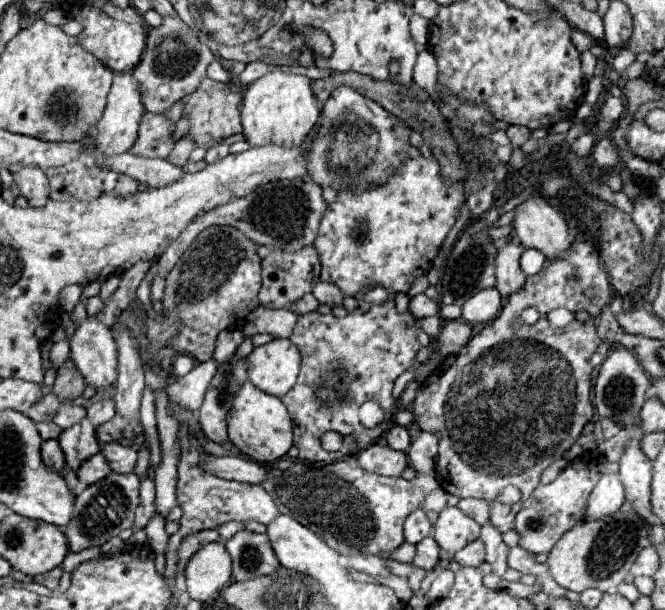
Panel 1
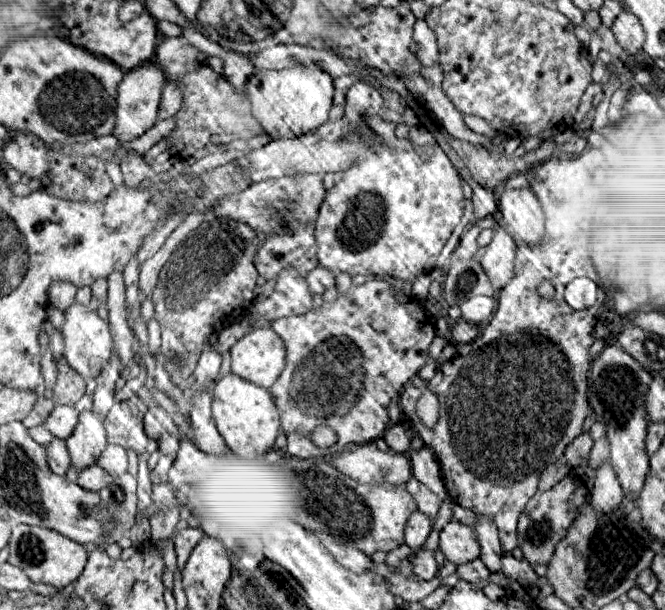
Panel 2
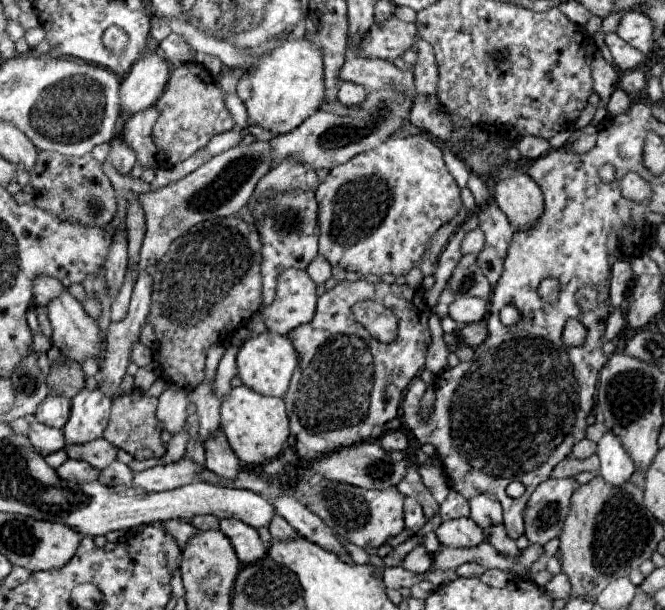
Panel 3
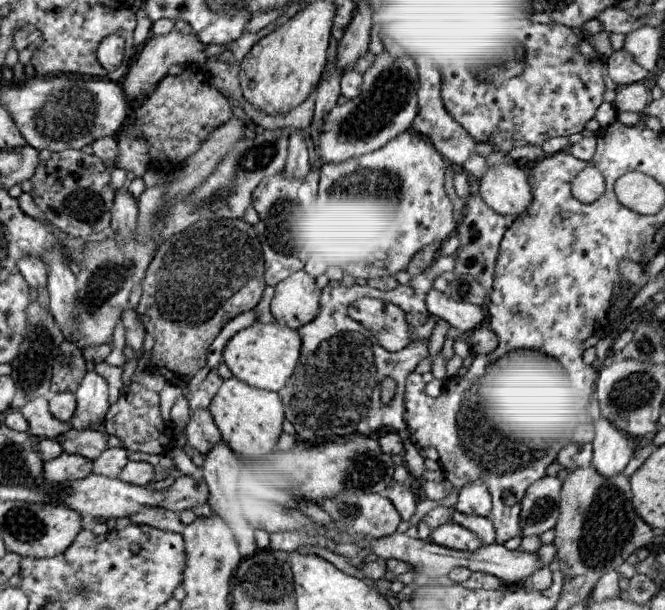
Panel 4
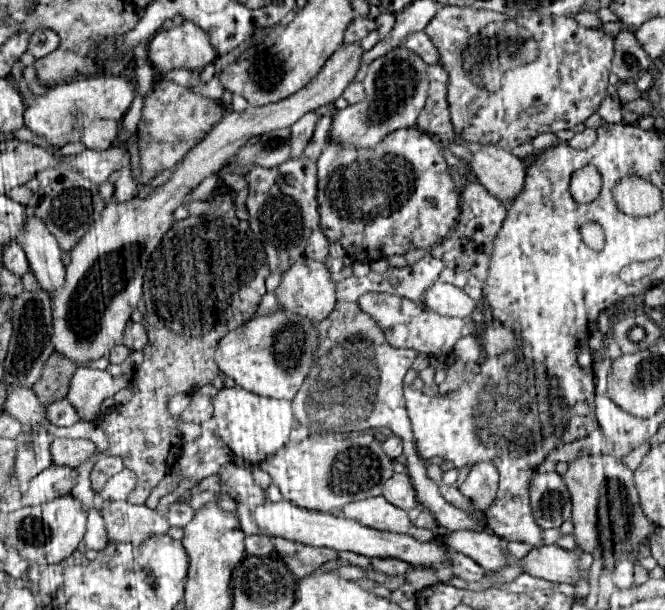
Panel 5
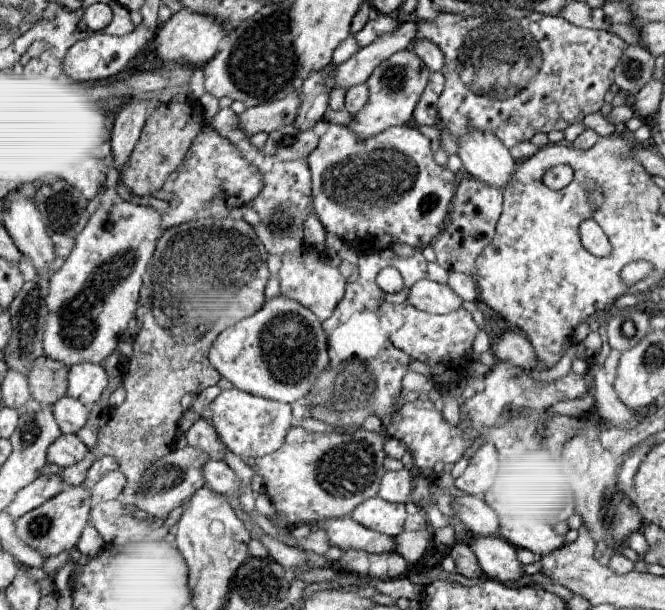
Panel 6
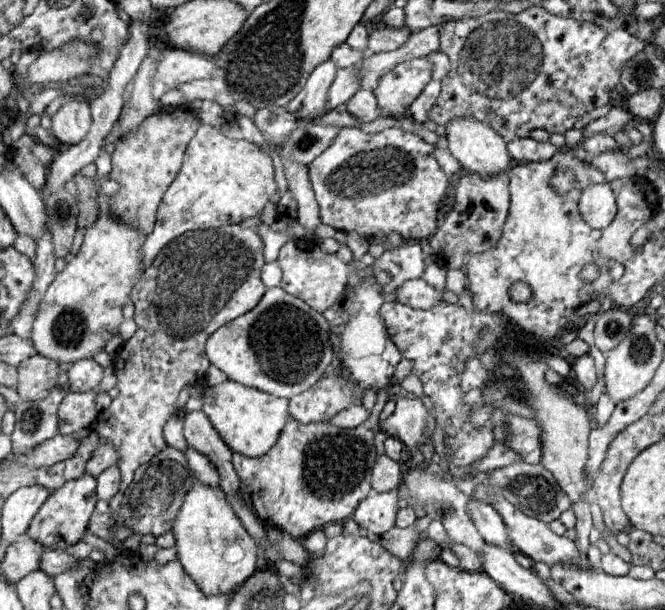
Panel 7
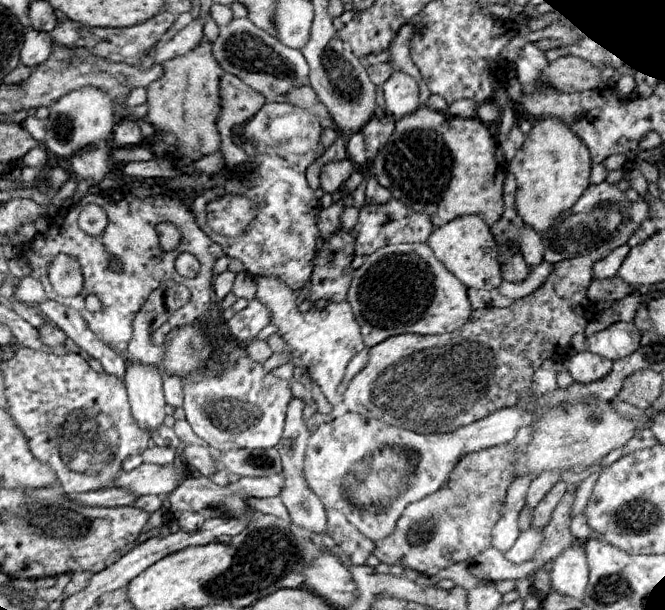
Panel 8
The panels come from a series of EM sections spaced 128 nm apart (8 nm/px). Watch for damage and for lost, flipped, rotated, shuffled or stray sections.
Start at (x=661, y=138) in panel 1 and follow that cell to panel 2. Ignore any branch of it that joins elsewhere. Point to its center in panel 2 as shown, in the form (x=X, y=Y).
(x=523, y=391)

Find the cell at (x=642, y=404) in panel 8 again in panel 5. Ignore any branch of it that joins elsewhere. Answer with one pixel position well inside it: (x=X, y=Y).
(x=53, y=384)

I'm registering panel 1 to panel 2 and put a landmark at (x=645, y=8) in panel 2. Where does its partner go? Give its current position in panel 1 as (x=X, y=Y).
(x=644, y=5)

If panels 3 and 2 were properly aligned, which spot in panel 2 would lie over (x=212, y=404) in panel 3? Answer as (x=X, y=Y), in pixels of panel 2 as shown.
(x=202, y=398)

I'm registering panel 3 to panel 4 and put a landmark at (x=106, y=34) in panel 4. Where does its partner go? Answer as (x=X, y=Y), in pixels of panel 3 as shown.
(x=111, y=30)

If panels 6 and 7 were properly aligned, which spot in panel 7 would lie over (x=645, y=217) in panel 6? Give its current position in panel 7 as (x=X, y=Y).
(x=651, y=226)

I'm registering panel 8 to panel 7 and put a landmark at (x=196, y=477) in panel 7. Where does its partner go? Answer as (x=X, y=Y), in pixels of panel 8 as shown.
(x=532, y=224)

